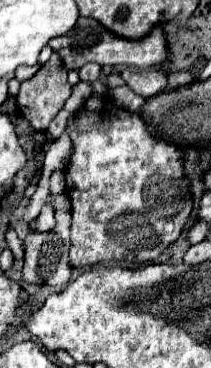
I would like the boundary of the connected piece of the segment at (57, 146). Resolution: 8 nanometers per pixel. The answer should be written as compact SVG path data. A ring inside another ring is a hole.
M63 133L57 141L53 141L45 151L41 183L49 183L49 175L53 169L61 169L67 165L71 153L71 141L67 133Z

